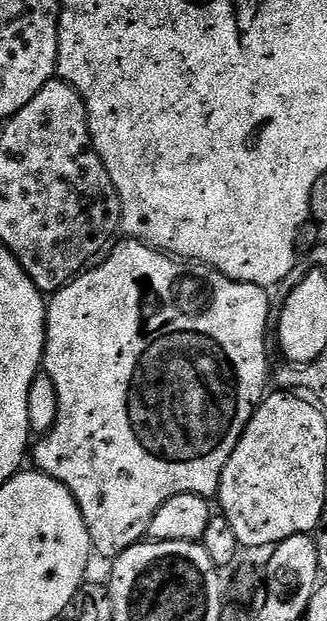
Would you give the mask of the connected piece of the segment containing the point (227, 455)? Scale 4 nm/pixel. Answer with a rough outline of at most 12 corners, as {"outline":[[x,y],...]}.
{"outline":[[135,238],[49,297],[32,448],[115,550],[217,493],[263,285]]}

